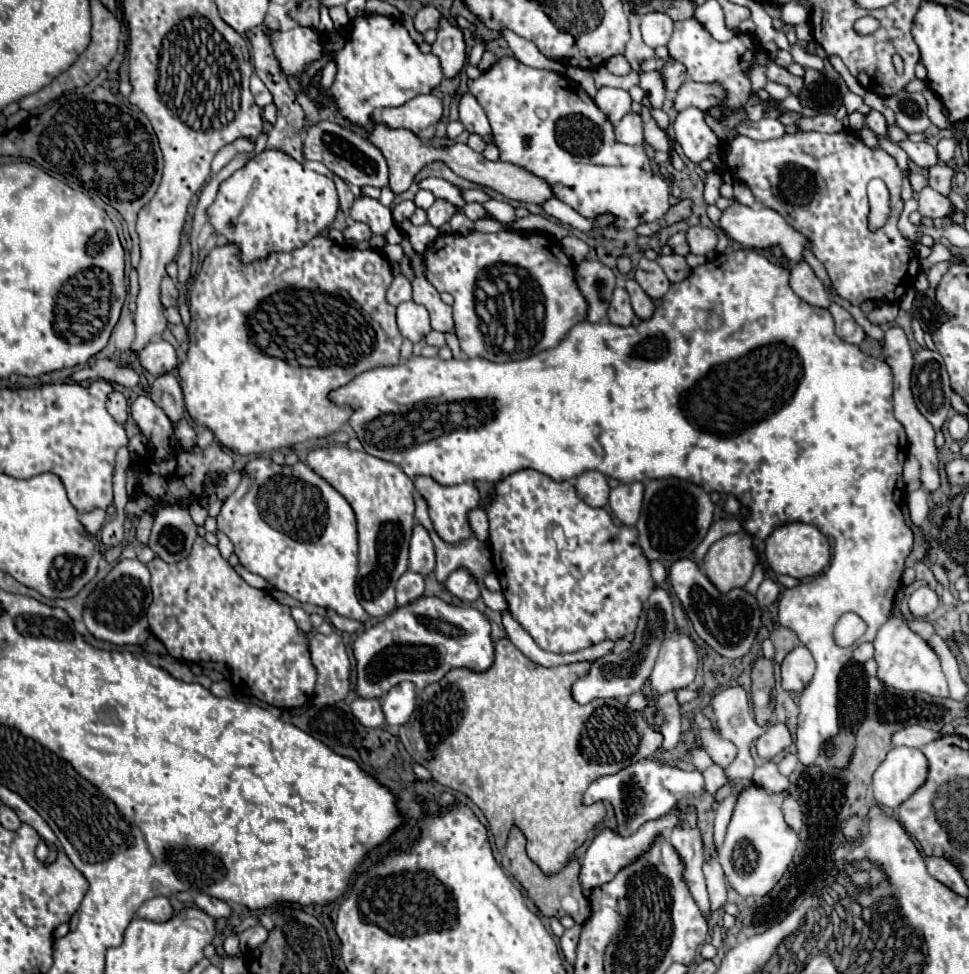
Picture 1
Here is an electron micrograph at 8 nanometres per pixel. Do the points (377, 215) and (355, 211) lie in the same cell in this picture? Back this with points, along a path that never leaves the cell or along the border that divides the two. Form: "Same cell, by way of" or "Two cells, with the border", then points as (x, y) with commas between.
Same cell, by way of (369, 211)

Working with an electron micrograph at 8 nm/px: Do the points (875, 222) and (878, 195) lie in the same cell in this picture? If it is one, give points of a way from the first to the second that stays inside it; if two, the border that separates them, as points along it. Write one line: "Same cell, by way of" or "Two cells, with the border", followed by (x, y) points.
Same cell, by way of (877, 209)

